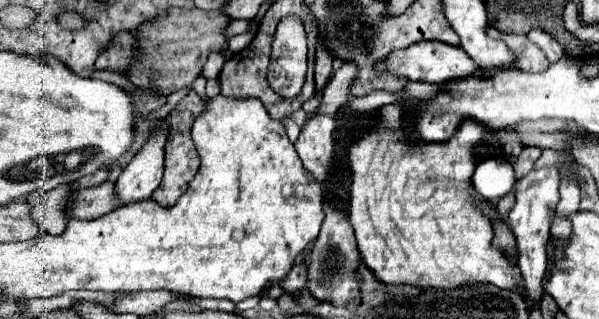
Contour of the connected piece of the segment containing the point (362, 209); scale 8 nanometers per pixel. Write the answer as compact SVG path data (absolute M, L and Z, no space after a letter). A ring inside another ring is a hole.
M384 105L380 109L380 123L368 131L362 133L354 145L350 147L350 169L352 169L352 193L350 193L350 223L354 227L356 239L358 239L358 249L360 255L364 257L364 263L368 263L368 267L372 267L372 271L376 273L376 277L390 285L390 283L412 283L418 287L434 287L434 289L454 289L460 285L468 285L468 283L492 283L496 287L508 287L508 289L516 289L518 293L524 295L524 287L522 287L522 277L520 277L520 269L516 265L512 265L500 249L492 247L492 219L482 215L470 201L470 197L478 195L470 183L470 177L476 169L476 157L474 157L474 147L484 139L484 127L480 123L472 123L472 119L464 121L460 125L460 131L456 131L456 135L446 141L446 143L420 143L416 141L412 135L404 133L404 123L402 123L402 107L400 105Z

